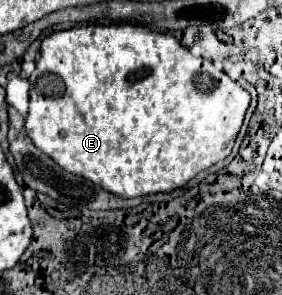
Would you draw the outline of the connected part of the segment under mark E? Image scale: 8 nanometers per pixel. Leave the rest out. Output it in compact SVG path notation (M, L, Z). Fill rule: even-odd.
M89 24L89 26L75 26L75 28L61 30L61 32L47 36L41 42L41 58L33 74L29 76L29 82L31 82L31 104L29 104L29 112L25 120L25 130L31 142L43 154L53 158L63 170L83 176L91 180L93 184L103 186L103 190L121 198L137 198L137 196L147 196L147 194L157 194L157 192L173 192L185 186L199 172L211 168L215 162L225 160L231 154L233 142L239 134L239 128L243 124L245 112L251 102L249 92L241 84L231 80L223 70L215 68L213 62L205 58L195 58L175 36L153 32L149 28L141 28L133 24L111 24L111 26Z

